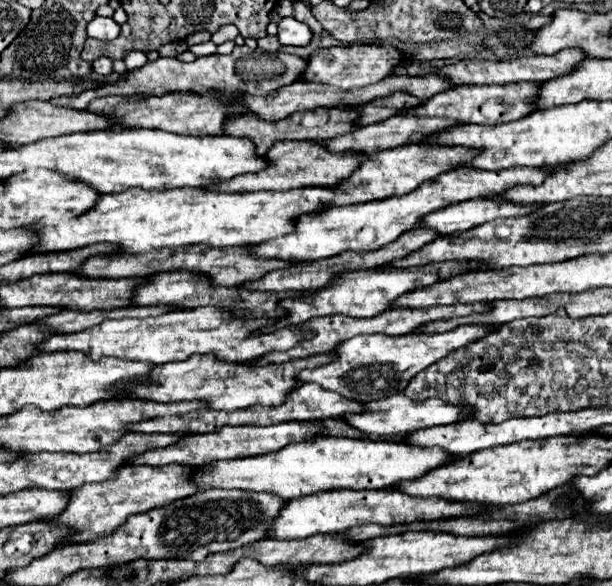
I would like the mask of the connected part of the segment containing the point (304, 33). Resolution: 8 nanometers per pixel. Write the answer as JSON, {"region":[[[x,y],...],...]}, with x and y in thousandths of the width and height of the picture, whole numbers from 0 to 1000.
{"region":[[[466,29],[456,36],[456,70],[459,77],[485,77],[495,80],[508,70],[511,56],[498,39],[489,39],[479,29]]]}

